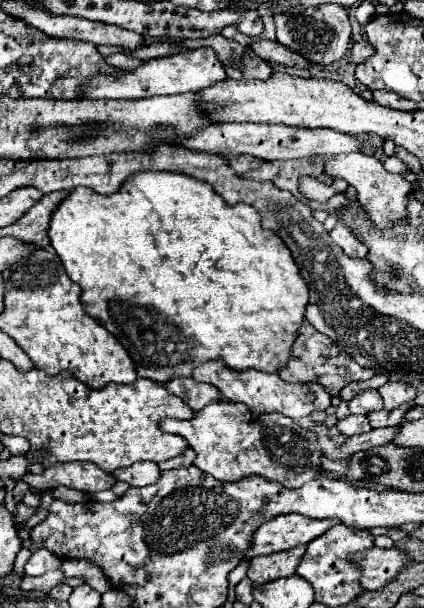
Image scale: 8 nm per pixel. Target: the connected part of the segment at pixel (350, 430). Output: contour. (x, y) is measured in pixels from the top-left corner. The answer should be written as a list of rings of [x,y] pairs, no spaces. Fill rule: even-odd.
[[[349,416],[345,420],[337,422],[337,428],[345,434],[345,436],[355,436],[355,434],[363,434],[371,430],[371,424],[367,420],[367,416]]]

